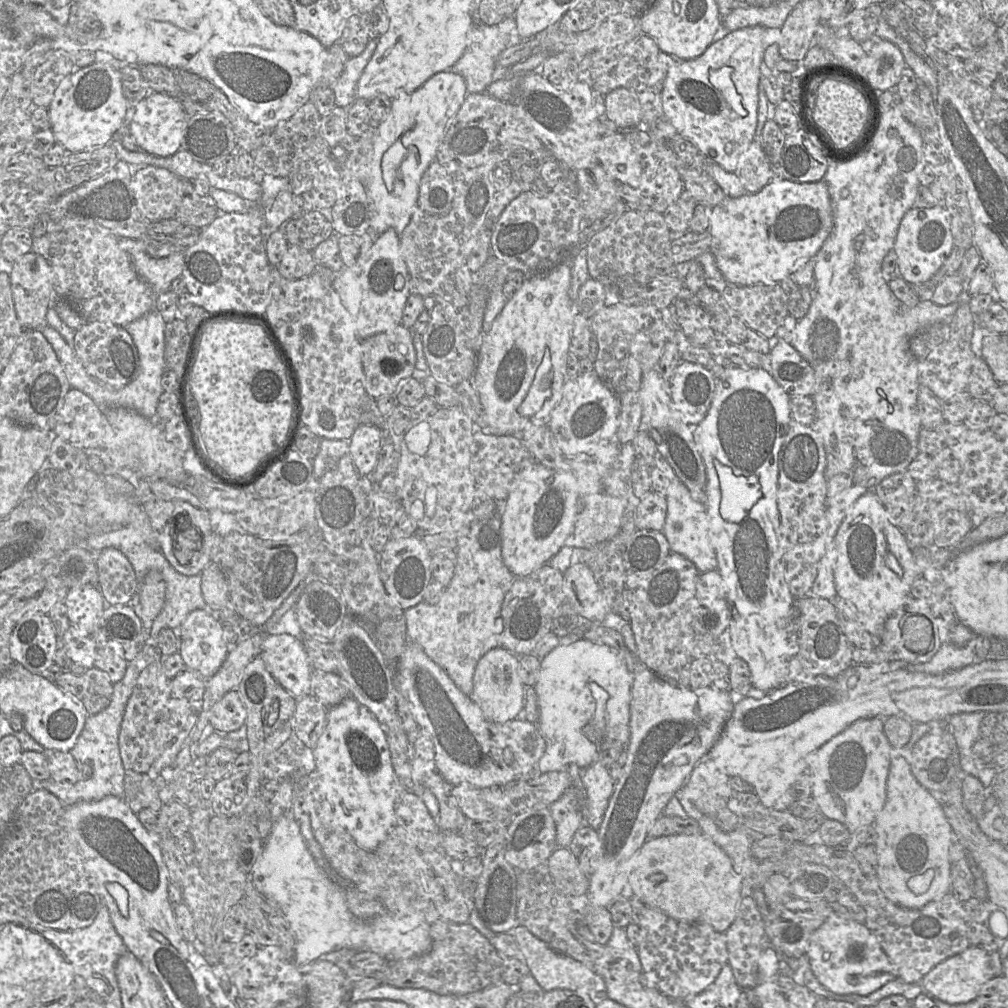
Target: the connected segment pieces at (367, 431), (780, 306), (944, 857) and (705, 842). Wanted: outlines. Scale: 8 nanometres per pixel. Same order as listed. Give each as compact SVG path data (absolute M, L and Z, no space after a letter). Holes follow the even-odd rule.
M359 424L349 440L349 454L360 474L370 476L374 471L383 440L373 426Z
M727 283L722 291L722 297L726 305L744 323L766 339L776 335L777 328L782 324L788 312L788 296L779 283L756 284L752 286L739 286Z
M894 756L890 762L886 784L884 807L874 822L877 840L873 845L877 855L877 879L880 889L894 904L907 909L918 909L942 898L951 891L951 854L950 848L958 841L956 834L947 821L941 804L914 777L910 764L902 756ZM928 869L935 872L929 889L923 894L915 894L908 888L911 877L923 874Z
M677 834L648 839L634 855L634 866L621 895L636 896L646 906L656 908L685 923L704 923L725 933L733 923L743 887L724 851L705 834Z

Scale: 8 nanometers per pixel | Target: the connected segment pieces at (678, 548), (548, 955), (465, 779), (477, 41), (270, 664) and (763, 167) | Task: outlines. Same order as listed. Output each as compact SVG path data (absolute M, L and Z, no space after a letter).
M658 451L655 466L661 469L669 479L669 488L666 493L667 516L663 533L669 542L670 551L689 559L700 572L716 570L717 556L704 502L692 497L689 489L681 482L667 460L658 455Z
M517 924L511 933L524 956L524 962L528 966L530 974L533 975L544 991L558 988L591 991L594 973L583 963L551 949L545 942L537 938L520 924Z
M409 643L406 645L396 667L397 677L397 690L406 698L410 710L414 716L415 721L421 729L428 732L433 740L435 746L435 766L442 777L451 785L470 784L477 788L490 788L498 785L505 785L516 781L517 779L532 779L536 778L541 772L537 770L537 765L541 757L546 751L546 741L542 736L537 724L533 724L526 720L511 720L505 723L496 723L488 719L480 707L471 699L471 697L465 695L452 681L449 675L435 663L418 645Z
M505 17L496 25L485 25L475 22L470 32L468 46L452 68L461 74L466 82L468 93L487 93L488 87L494 81L494 72L497 68L497 59L509 45L522 40L516 35L515 17Z
M266 635L260 657L274 679L292 696L301 698L311 694L313 668L302 638Z
M754 140L740 156L736 173L749 194L758 192L772 180L771 163L761 141Z

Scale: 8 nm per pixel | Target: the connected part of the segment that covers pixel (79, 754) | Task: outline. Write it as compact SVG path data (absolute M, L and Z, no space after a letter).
M136 661L128 663L123 679L113 684L113 694L109 705L99 713L87 716L84 729L70 751L78 764L78 768L79 765L83 764L92 767L92 777L87 780L79 780L75 784L57 783L50 779L46 782L35 782L37 783L36 787L45 788L66 806L79 801L98 801L107 796L123 797L126 771L120 755L119 733L127 702L141 672Z

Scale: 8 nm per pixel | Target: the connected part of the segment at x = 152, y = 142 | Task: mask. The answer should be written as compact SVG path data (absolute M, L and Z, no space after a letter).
M150 91L133 108L134 115L129 124L129 130L143 151L155 156L167 157L181 149L187 125L187 115L178 99L163 92Z

